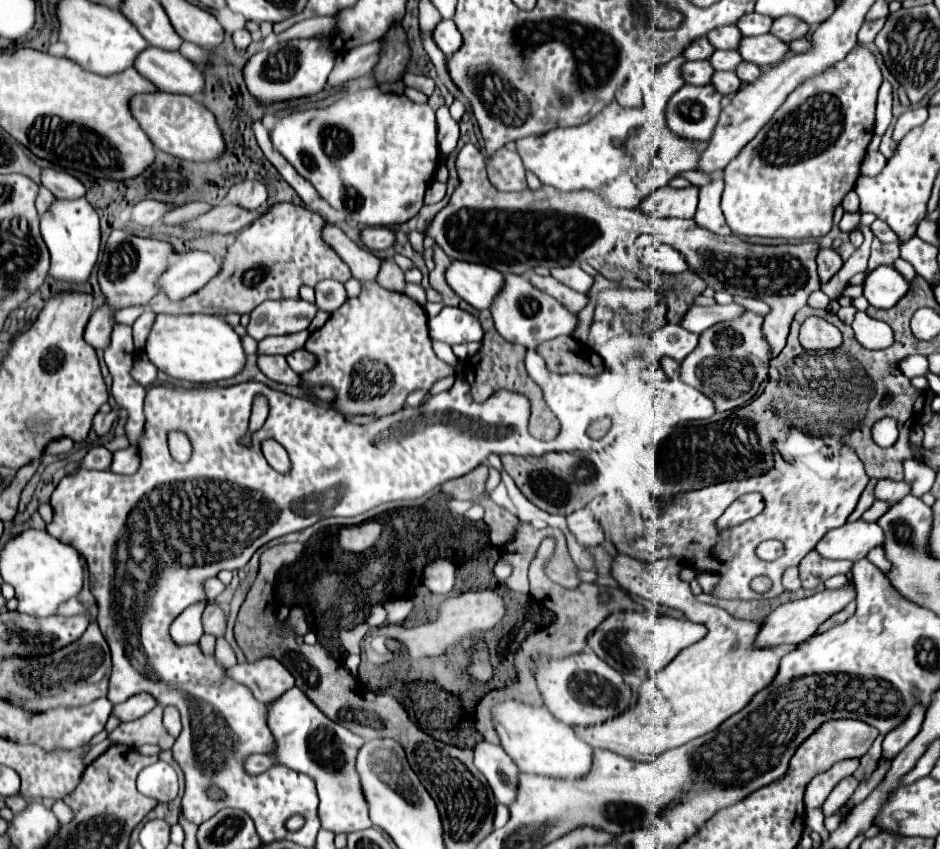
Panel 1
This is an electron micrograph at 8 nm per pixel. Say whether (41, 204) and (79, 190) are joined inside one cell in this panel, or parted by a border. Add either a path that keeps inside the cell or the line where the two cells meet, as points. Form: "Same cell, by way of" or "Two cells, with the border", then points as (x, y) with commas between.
Two cells, with the border (41, 185), (45, 186), (57, 199)

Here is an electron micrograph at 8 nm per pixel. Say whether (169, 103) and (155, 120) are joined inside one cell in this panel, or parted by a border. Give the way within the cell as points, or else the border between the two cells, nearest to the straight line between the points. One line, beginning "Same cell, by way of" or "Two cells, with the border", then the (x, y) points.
Same cell, by way of (155, 107)

